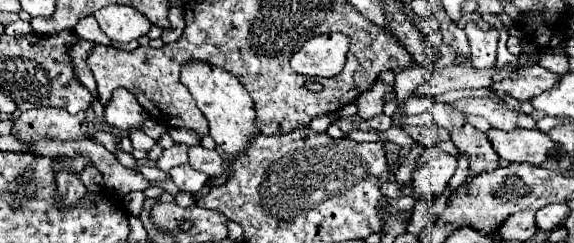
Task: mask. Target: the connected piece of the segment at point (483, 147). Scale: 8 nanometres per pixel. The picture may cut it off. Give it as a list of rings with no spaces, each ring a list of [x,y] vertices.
[[[435,103],[431,107],[431,115],[435,117],[437,125],[449,129],[451,141],[455,143],[457,151],[469,155],[469,169],[473,171],[473,175],[477,175],[481,171],[495,169],[499,165],[497,163],[499,155],[495,153],[487,133],[483,133],[483,131],[475,129],[473,125],[469,125],[463,119],[463,113],[457,113],[453,109],[453,105]]]

